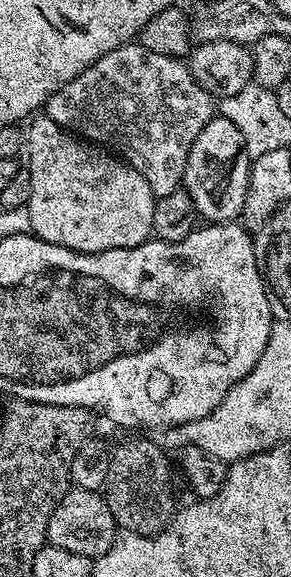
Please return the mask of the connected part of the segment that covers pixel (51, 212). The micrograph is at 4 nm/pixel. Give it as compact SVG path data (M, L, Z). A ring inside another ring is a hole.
M35 114L26 121L22 129L22 155L27 156L25 170L29 174L29 222L31 232L40 240L68 248L74 252L94 254L114 248L132 248L143 244L152 235L153 210L156 196L137 174L118 155L104 150L57 126L45 114Z

